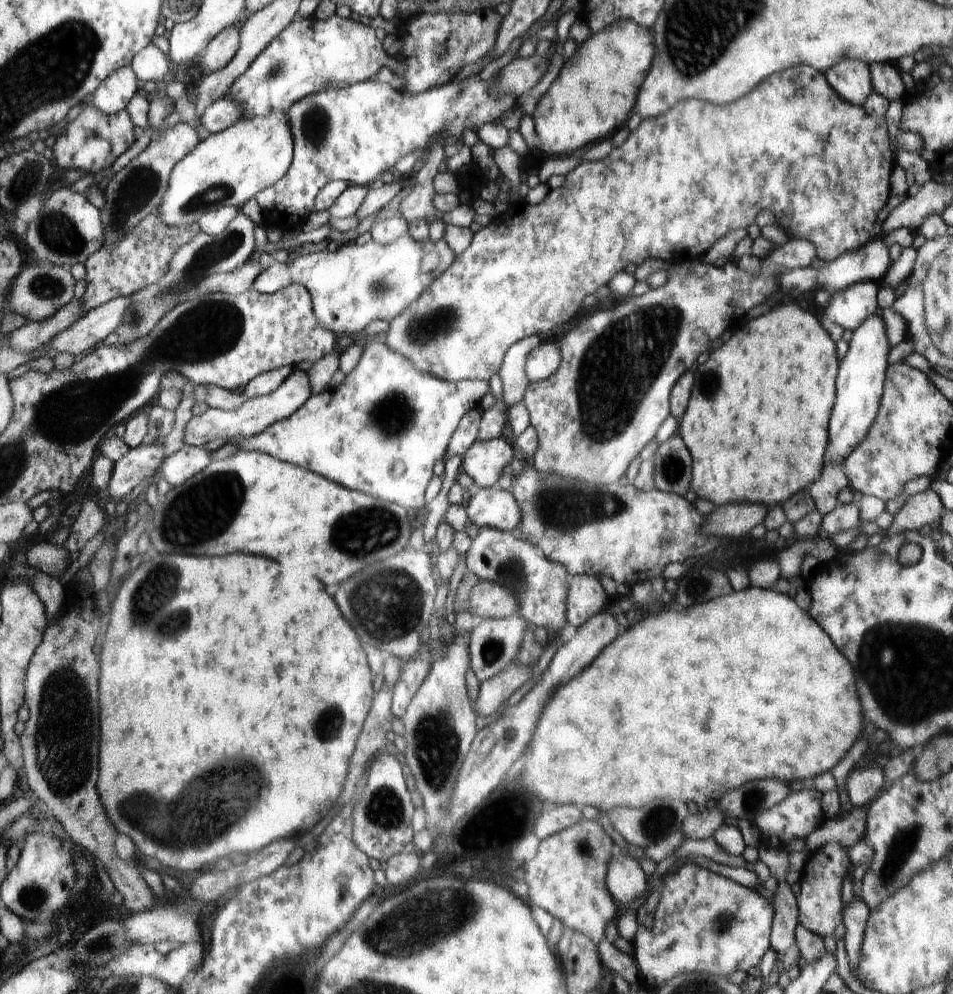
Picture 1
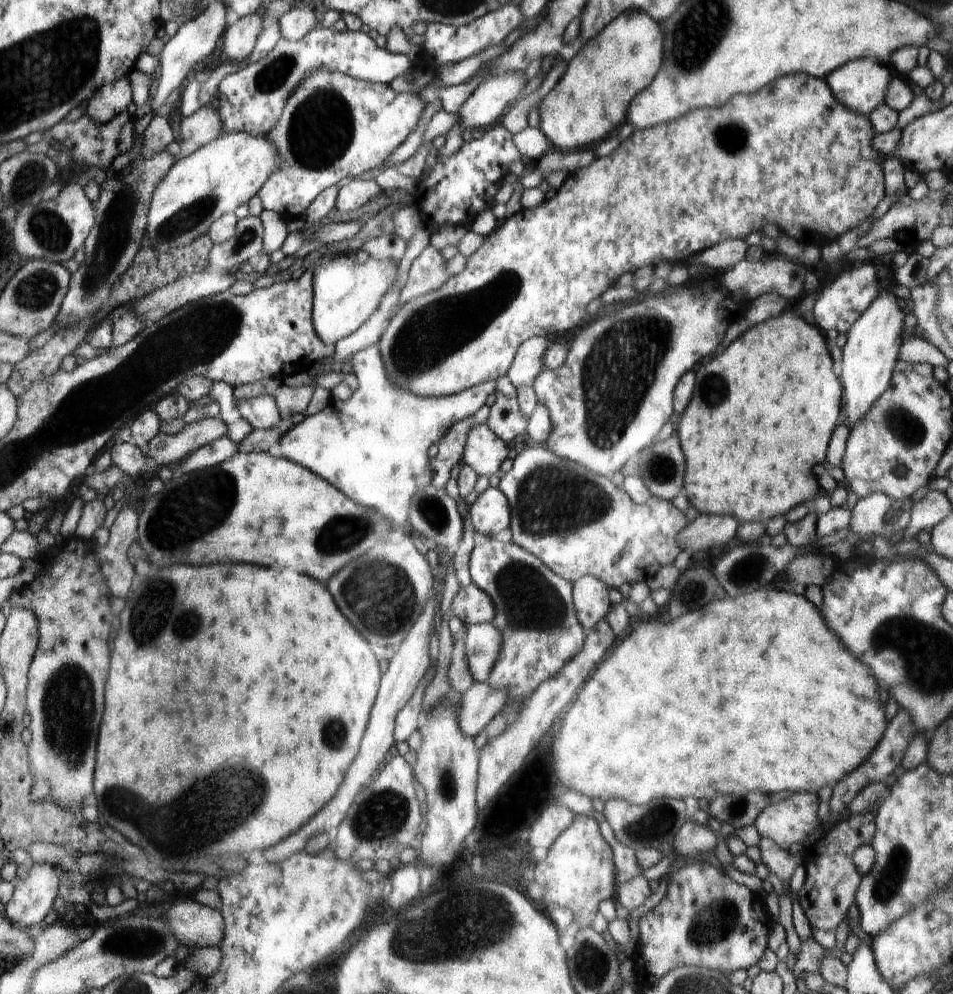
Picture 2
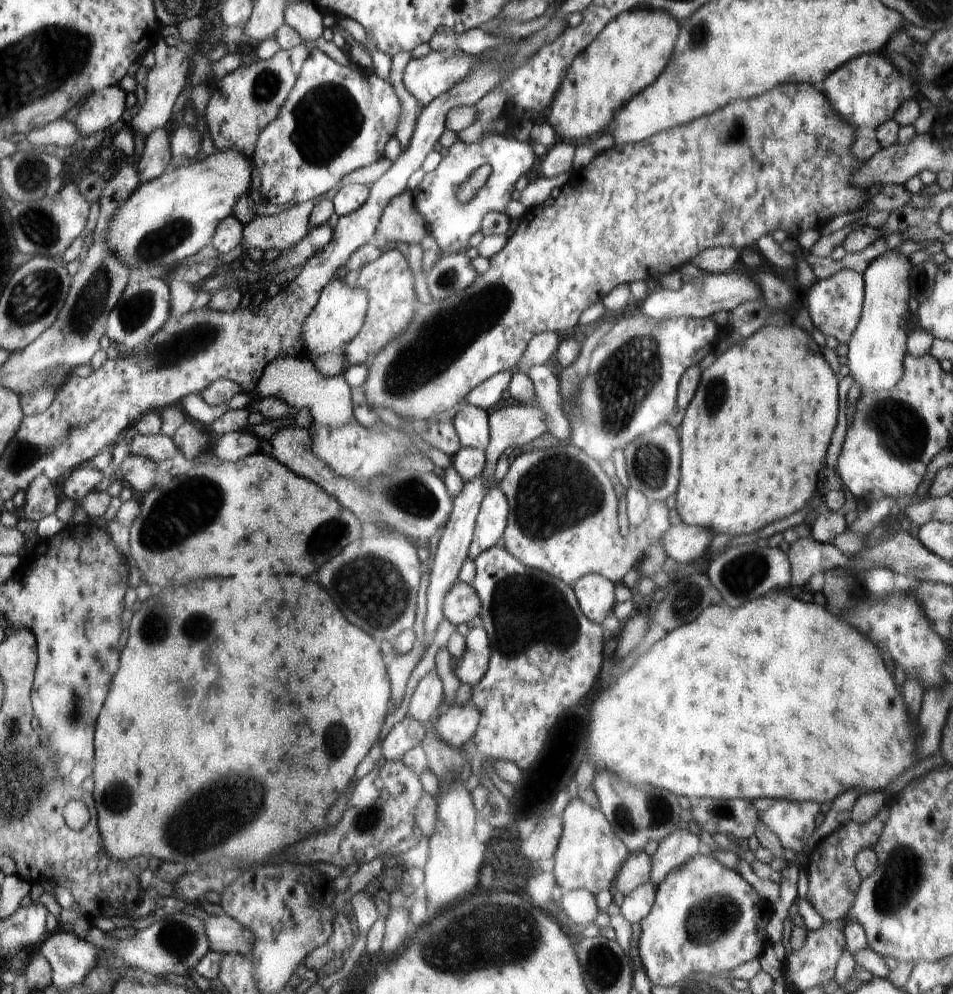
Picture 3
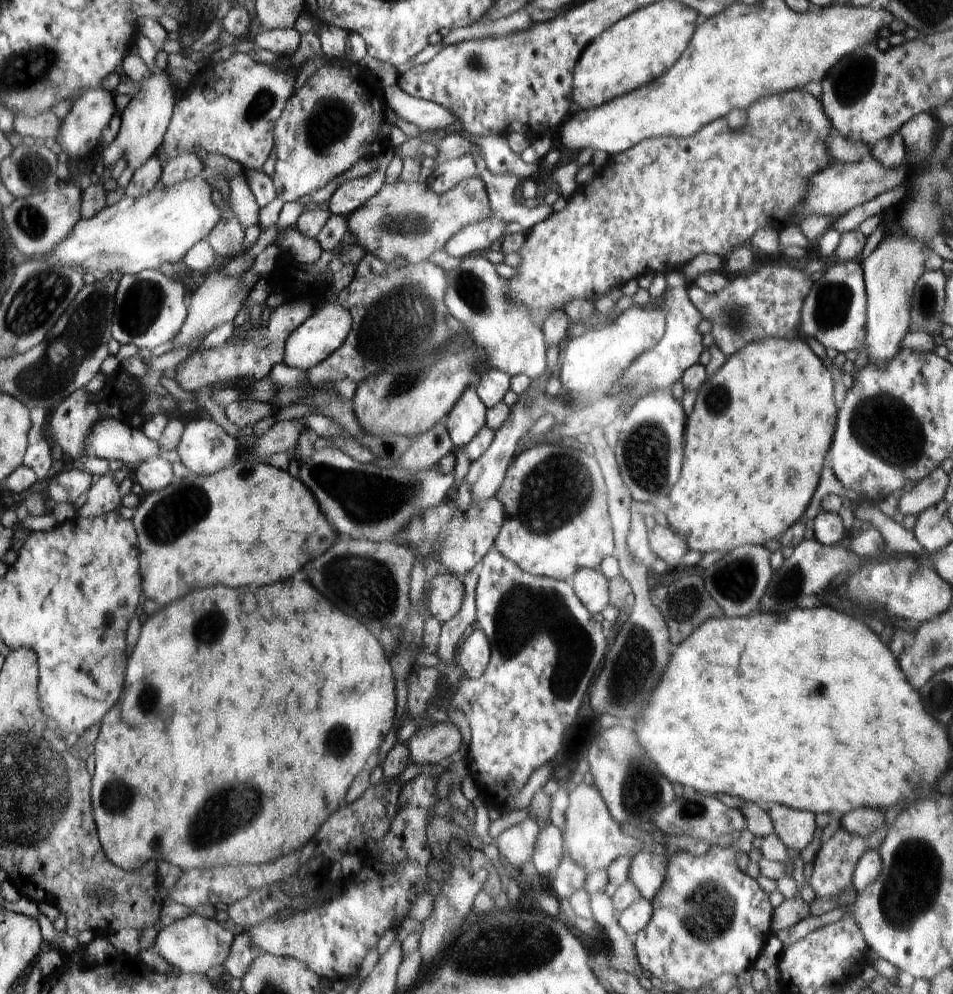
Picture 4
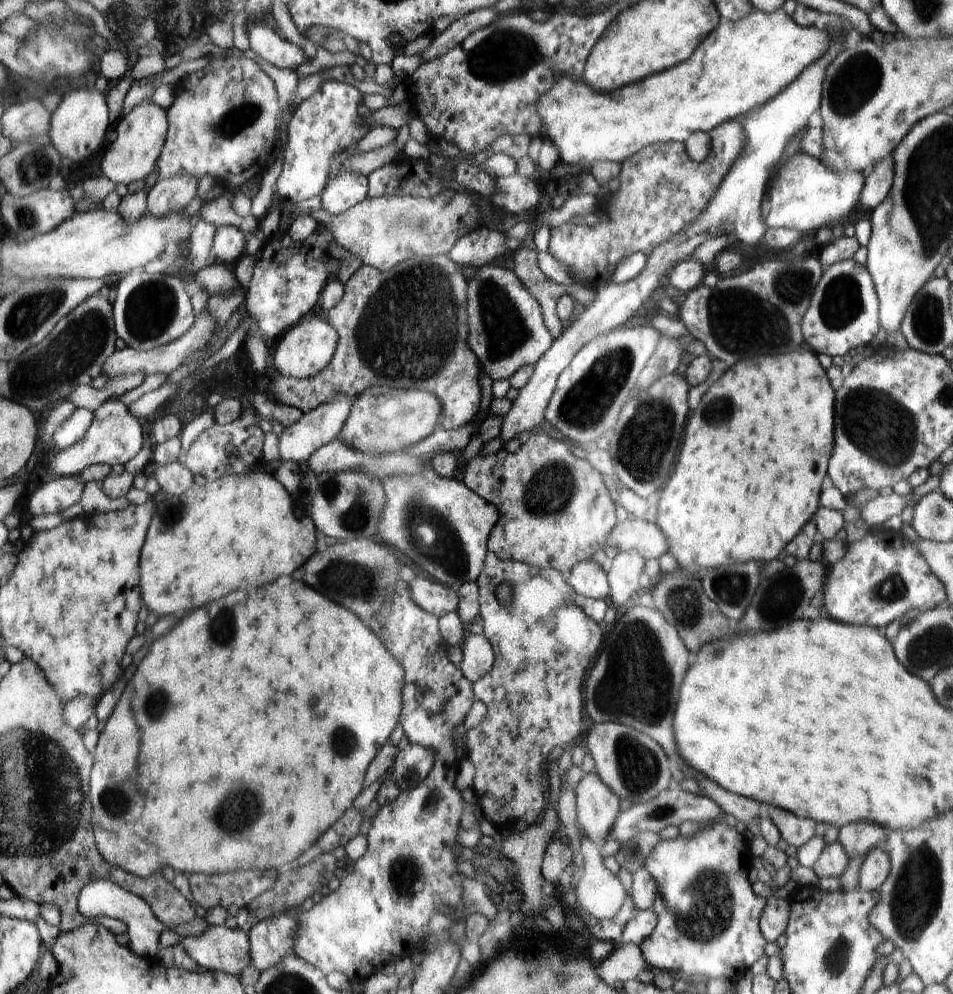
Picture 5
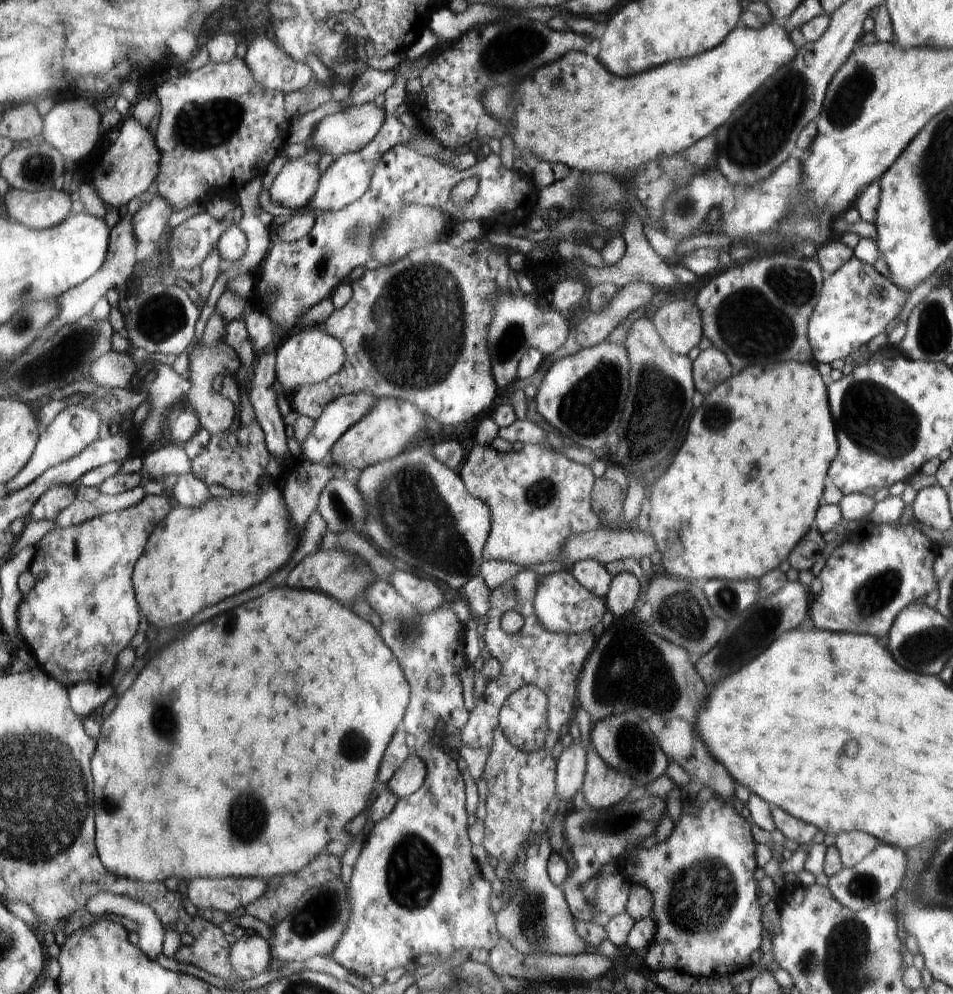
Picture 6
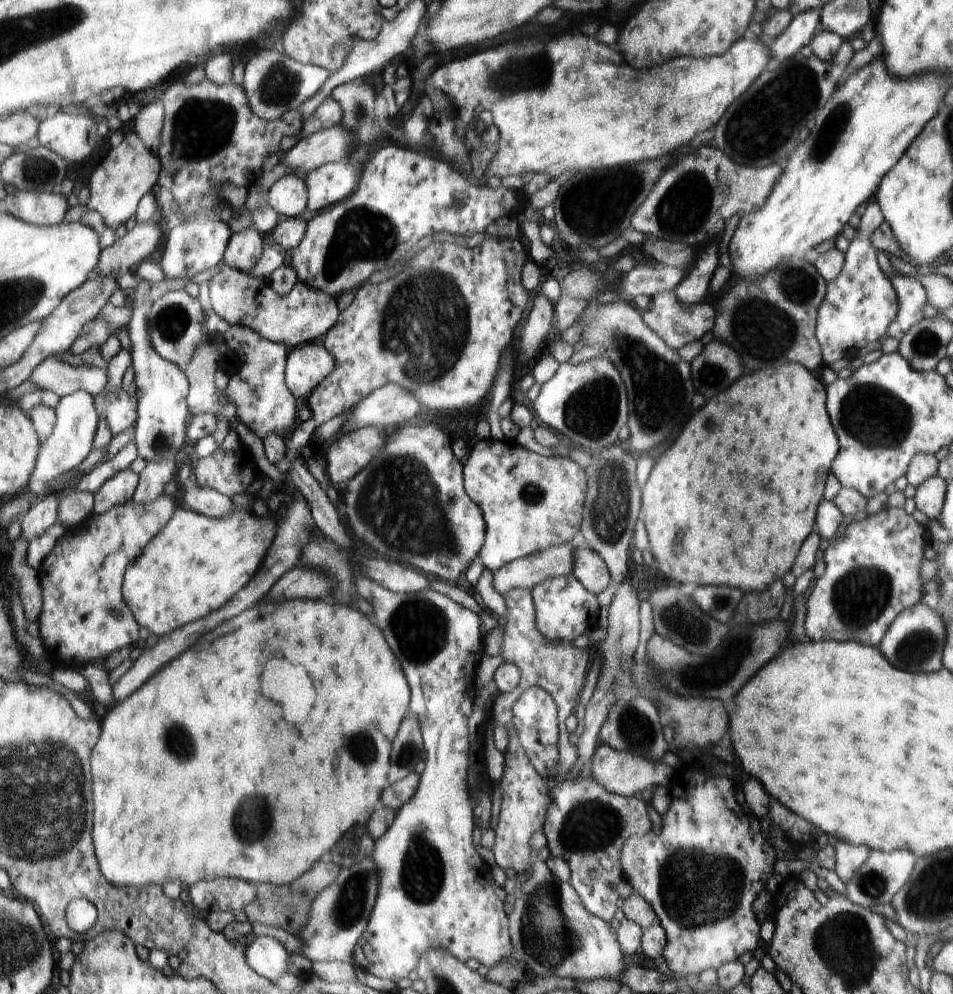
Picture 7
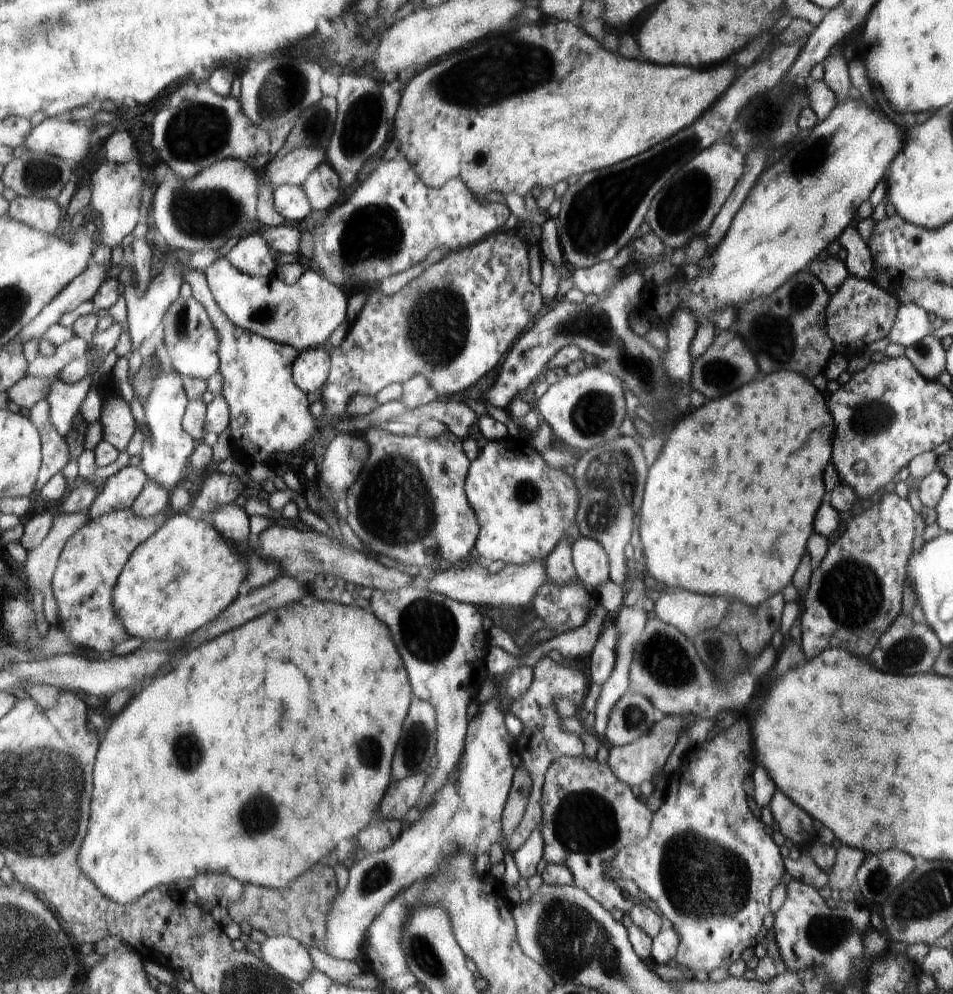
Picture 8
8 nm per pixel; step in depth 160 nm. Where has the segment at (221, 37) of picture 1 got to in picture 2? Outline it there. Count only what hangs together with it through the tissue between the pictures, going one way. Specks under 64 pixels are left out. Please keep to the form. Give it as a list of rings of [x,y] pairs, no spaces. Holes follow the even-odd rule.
[[[254,13],[240,18],[234,24],[227,26],[224,33],[224,53],[231,62],[244,63],[248,60],[253,48],[261,36],[263,18]]]

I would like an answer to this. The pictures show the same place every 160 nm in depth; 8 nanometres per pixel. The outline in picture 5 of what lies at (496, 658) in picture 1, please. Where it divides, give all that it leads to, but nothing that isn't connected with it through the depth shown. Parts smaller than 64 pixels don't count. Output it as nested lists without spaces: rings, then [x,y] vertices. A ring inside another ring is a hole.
[[[483,633],[471,634],[462,642],[461,672],[472,684],[490,672],[494,666],[495,654]]]

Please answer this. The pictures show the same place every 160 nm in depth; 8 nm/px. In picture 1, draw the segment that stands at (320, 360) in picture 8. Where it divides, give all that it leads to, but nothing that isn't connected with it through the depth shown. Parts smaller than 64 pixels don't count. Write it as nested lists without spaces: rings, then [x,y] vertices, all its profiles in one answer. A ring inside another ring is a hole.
[[[408,234],[387,245],[372,240],[364,246],[350,242],[333,253],[324,250],[297,256],[290,263],[273,261],[251,288],[262,294],[276,293],[294,283],[304,285],[312,295],[313,310],[322,326],[339,337],[349,337],[373,320],[391,322],[400,316],[455,260],[455,252],[444,239],[421,243]]]

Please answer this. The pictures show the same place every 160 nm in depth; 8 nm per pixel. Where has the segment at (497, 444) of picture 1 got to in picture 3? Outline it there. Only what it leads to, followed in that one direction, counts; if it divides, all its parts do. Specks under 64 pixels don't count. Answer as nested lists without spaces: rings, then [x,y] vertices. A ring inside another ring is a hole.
[[[464,403],[452,420],[462,447],[486,449],[490,441],[487,411],[470,403]]]

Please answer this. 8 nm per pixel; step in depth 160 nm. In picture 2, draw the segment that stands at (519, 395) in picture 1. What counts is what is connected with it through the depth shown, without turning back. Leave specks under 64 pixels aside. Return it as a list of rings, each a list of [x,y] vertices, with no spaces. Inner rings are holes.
[[[532,337],[517,350],[506,377],[518,387],[530,386],[542,371],[548,341],[546,337]]]

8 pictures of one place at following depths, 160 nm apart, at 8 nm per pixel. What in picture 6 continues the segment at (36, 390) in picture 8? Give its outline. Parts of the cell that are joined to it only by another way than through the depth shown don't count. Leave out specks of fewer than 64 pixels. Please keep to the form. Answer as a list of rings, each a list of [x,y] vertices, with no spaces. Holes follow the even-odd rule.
[[[114,351],[103,354],[90,366],[90,382],[106,388],[127,388],[138,372],[131,354]]]

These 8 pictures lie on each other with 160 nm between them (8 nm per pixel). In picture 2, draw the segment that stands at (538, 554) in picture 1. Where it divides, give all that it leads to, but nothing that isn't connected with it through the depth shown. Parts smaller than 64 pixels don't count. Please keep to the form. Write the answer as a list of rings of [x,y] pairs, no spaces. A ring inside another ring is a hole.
[[[495,538],[478,541],[470,555],[469,571],[474,585],[489,594],[496,606],[496,617],[492,622],[501,634],[501,649],[496,664],[490,671],[488,684],[493,689],[503,689],[507,702],[525,702],[545,681],[554,678],[565,666],[573,661],[585,648],[589,630],[578,620],[573,605],[573,586],[561,576],[554,574],[536,555],[519,547],[516,543],[502,542]]]

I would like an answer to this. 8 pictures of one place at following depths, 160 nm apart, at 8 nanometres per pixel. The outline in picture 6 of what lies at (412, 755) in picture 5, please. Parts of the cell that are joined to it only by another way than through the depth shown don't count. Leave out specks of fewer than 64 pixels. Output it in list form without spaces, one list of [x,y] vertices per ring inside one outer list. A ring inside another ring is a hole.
[[[410,755],[397,768],[394,776],[387,782],[387,787],[398,799],[410,796],[422,786],[426,771],[427,768],[422,759]]]

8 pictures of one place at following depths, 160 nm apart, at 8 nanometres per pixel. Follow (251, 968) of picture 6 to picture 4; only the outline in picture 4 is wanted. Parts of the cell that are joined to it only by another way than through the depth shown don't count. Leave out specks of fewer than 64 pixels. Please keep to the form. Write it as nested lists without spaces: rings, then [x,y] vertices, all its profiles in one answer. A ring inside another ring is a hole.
[[[194,914],[178,919],[170,926],[164,926],[157,932],[152,948],[156,948],[160,956],[164,956],[168,966],[178,968],[180,974],[205,975],[210,968],[223,967],[230,952],[230,944],[235,939],[232,932],[226,930],[216,919]]]

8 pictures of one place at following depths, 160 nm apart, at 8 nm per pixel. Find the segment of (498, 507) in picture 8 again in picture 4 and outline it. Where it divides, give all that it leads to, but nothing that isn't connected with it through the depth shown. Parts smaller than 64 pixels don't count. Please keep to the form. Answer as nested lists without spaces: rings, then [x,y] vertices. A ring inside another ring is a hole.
[[[538,440],[537,446],[524,450],[514,459],[514,464],[507,467],[504,482],[493,498],[504,504],[506,511],[506,522],[497,538],[496,548],[530,575],[540,574],[560,581],[570,581],[578,569],[599,570],[602,560],[614,556],[607,488],[594,456],[588,456],[572,447],[562,448],[561,445]]]

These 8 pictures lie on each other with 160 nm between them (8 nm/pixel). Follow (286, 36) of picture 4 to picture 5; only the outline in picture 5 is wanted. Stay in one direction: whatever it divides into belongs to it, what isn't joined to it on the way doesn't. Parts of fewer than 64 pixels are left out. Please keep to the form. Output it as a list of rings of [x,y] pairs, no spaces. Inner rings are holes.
[[[252,26],[248,30],[250,48],[270,66],[276,66],[280,70],[296,71],[300,64],[307,62],[302,48],[284,40],[283,34],[274,32],[268,26]]]

